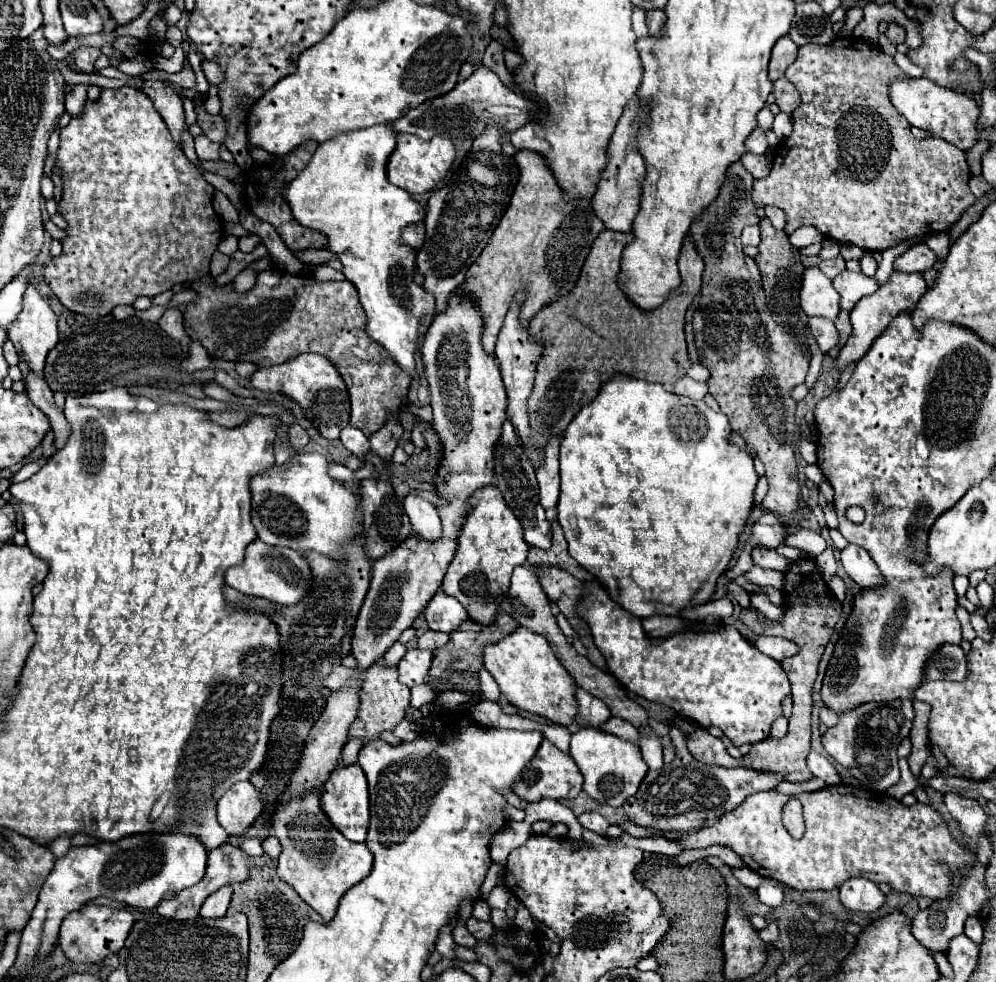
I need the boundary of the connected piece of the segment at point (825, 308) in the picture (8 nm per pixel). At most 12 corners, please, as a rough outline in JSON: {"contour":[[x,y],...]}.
{"contour":[[817,267],[805,269],[801,309],[835,321],[839,293]]}

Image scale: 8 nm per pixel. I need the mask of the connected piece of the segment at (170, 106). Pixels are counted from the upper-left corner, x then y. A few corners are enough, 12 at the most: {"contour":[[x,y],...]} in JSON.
{"contour":[[145,81],[173,141],[187,123],[179,95],[163,81]]}

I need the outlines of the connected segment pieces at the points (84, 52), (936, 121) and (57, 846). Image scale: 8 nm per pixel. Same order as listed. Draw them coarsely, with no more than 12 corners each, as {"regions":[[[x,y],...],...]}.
{"regions":[[[81,47],[73,53],[77,73],[93,73],[101,49]],[[895,79],[895,109],[967,151],[977,103],[927,79]],[[59,835],[49,841],[49,849],[55,857],[69,849],[69,835]]]}

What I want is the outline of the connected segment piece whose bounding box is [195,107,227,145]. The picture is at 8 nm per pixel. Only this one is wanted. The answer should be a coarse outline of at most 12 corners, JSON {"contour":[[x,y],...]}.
{"contour":[[195,107],[197,123],[211,141],[223,145],[225,117]]}

